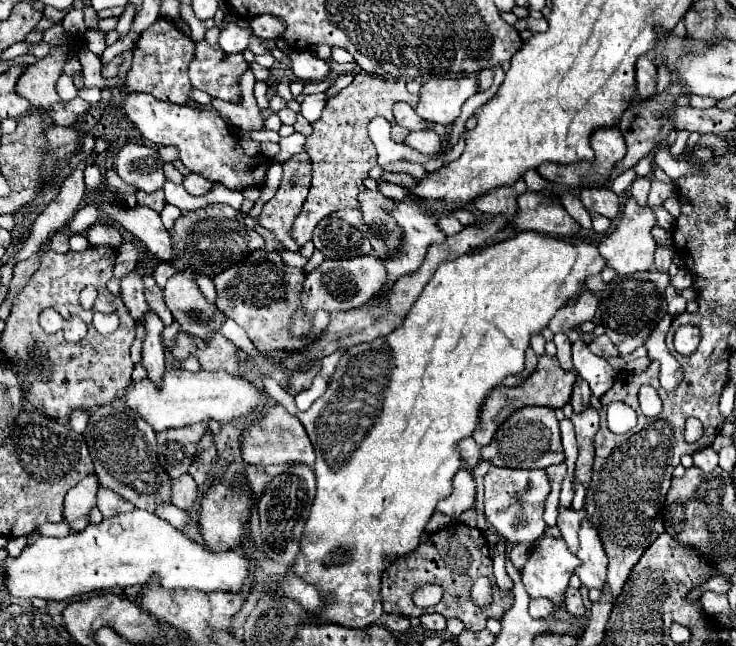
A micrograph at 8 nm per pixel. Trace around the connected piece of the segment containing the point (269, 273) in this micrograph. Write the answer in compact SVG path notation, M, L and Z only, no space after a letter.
M256 250L246 260L222 270L220 274L214 274L212 282L218 292L216 306L246 330L248 338L260 352L264 354L274 354L280 350L292 352L304 350L310 344L308 338L292 338L288 330L274 330L276 326L288 326L290 314L298 306L304 284L304 270L286 266L280 252Z

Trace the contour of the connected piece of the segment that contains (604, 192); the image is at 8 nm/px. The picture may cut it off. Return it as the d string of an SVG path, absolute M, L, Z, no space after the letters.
M608 186L580 190L580 200L582 200L582 204L586 206L588 212L598 212L606 218L618 216L618 210L620 210L618 196Z

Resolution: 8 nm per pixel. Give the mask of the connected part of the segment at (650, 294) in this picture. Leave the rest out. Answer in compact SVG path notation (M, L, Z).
M652 270L652 272L636 272L632 276L616 276L602 290L600 306L598 306L602 312L602 324L606 328L608 338L614 342L622 358L628 356L638 346L642 346L650 336L652 328L656 328L660 318L666 314L668 304L666 304L664 290L668 282L670 282L668 274Z

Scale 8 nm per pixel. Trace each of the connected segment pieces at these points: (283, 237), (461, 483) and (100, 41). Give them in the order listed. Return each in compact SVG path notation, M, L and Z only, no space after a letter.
M300 152L300 154L294 154L292 158L288 158L284 164L284 174L282 174L282 182L276 190L276 194L272 196L272 200L264 206L262 214L260 214L260 224L268 230L272 230L276 234L276 238L284 244L286 250L290 252L298 252L300 246L296 244L296 240L292 238L292 224L294 220L298 218L300 210L302 210L302 204L308 196L308 190L310 190L310 178L312 178L312 164L310 164L310 156L306 152Z
M460 468L454 476L454 490L448 498L440 500L436 510L450 516L452 520L458 520L462 512L466 512L468 508L474 506L474 498L476 498L476 482L474 476L468 468Z
M87 29L83 35L86 47L97 56L101 56L107 48L105 42L106 33L98 32L93 29Z

